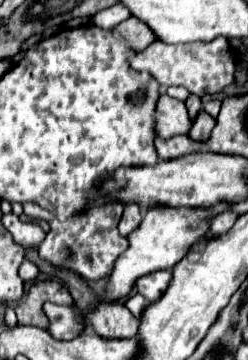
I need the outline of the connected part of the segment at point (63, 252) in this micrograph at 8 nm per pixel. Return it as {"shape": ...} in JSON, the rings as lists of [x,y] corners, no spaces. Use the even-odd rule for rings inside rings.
{"shape":[[[24,204],[26,214],[42,218],[50,224],[50,232],[38,248],[38,256],[42,260],[48,260],[54,268],[66,268],[80,274],[84,280],[100,280],[110,276],[110,272],[114,270],[114,262],[126,250],[128,240],[118,232],[122,210],[122,204],[102,204],[90,208],[86,216],[70,220],[70,224],[62,224],[60,220],[54,220],[54,216],[50,216],[50,212],[46,212],[44,208],[38,208],[36,204]]]}

